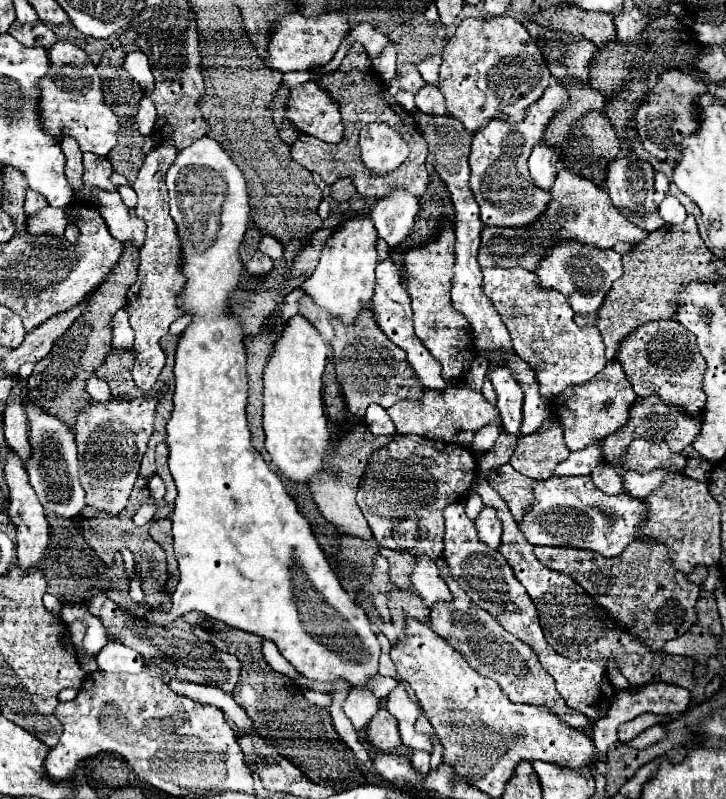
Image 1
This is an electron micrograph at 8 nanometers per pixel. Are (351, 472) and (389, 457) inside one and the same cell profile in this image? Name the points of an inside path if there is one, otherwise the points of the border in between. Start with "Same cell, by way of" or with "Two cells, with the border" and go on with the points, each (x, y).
Two cells, with the border (374, 540), (373, 532), (361, 508), (357, 505), (356, 494), (371, 455), (377, 449), (385, 448), (385, 445), (388, 445), (393, 440), (393, 436)

